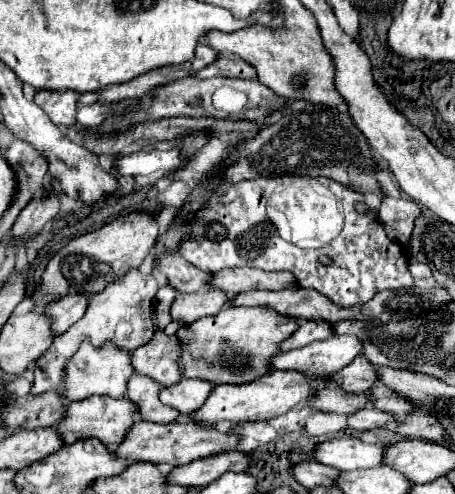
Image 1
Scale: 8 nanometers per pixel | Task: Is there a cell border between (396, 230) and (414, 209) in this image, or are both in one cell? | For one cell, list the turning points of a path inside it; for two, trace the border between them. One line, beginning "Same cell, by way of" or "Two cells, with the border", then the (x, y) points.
Same cell, by way of (400, 228)

